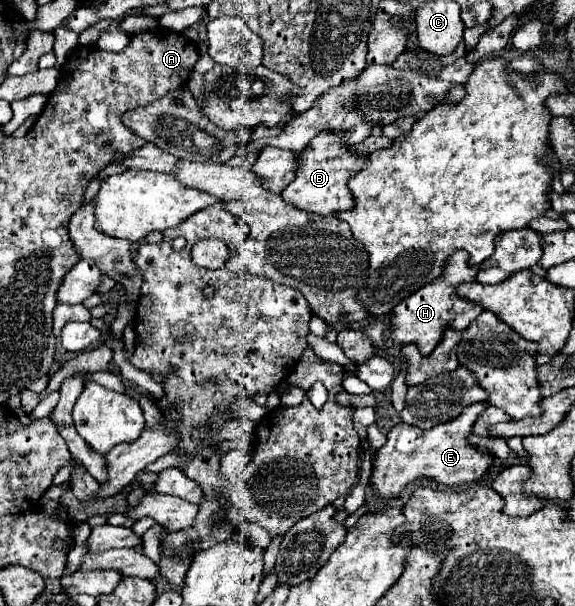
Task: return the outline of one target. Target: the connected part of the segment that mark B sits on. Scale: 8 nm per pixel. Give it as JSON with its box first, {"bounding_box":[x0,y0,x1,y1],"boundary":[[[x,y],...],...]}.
{"bounding_box":[282,133,368,215],"boundary":[[[318,133],[318,137],[308,143],[308,147],[300,153],[294,181],[282,191],[288,203],[318,215],[338,215],[354,207],[354,197],[346,183],[354,173],[358,173],[358,169],[364,169],[368,157],[352,153],[350,145],[344,143],[346,139],[348,133]]]}

